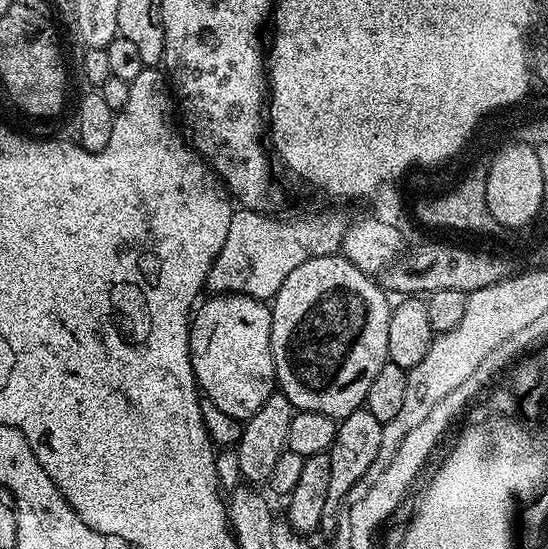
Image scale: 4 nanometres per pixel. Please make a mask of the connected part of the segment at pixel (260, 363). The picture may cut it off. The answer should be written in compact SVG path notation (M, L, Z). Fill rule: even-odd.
M212 294L204 305L195 309L188 329L188 349L192 355L192 369L197 385L225 414L234 414L240 421L250 419L278 388L276 367L270 350L272 309L263 299L233 294Z

